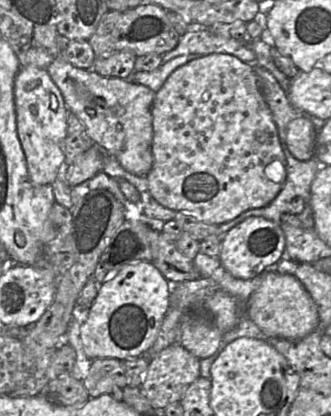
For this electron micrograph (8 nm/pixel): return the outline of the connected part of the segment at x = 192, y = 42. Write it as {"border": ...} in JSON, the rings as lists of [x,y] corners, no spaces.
{"border":[[[208,29],[186,32],[180,36],[177,46],[162,56],[162,63],[166,63],[175,57],[189,54],[203,56],[211,53],[224,53],[233,55],[241,61],[254,66],[257,58],[249,47],[248,42],[221,37]]]}

